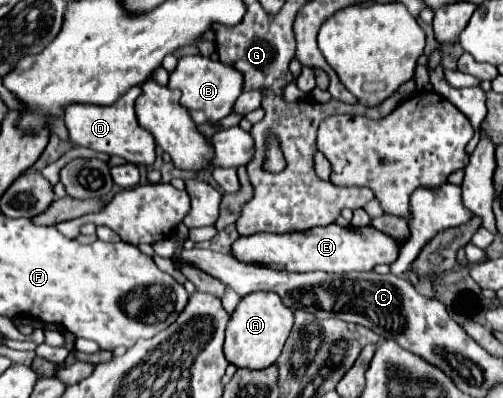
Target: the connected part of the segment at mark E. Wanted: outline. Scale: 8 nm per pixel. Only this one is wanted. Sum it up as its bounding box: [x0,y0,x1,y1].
[232,225,400,273]

